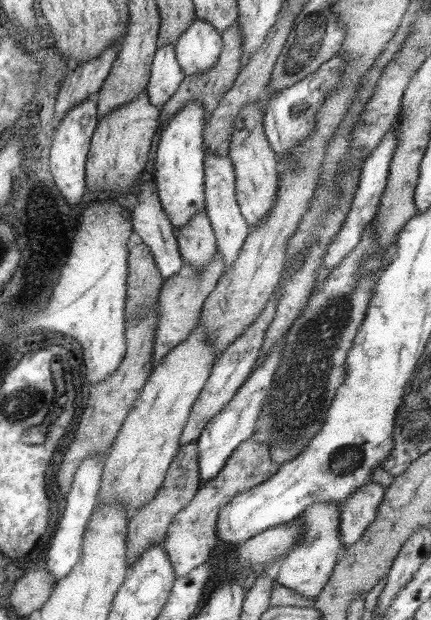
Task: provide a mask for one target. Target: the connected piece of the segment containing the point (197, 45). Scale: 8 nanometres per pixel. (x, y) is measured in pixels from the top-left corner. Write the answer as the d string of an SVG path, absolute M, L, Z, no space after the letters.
M198 17L174 47L177 61L186 76L215 67L223 49L223 35Z

